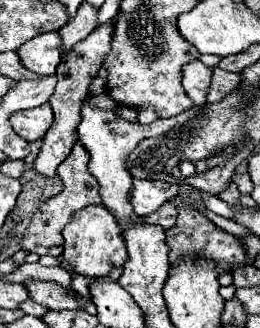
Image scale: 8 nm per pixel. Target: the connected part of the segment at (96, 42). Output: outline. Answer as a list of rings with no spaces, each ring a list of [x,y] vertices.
[[[110,19],[108,23],[104,23],[98,29],[94,29],[86,39],[78,41],[74,45],[74,49],[70,49],[62,57],[62,61],[60,61],[60,65],[56,69],[58,85],[56,85],[54,95],[50,97],[50,105],[54,109],[54,123],[48,129],[46,137],[44,137],[44,143],[42,143],[42,149],[40,149],[38,159],[34,161],[34,169],[38,173],[42,173],[46,177],[54,177],[56,175],[56,167],[70,155],[70,149],[74,147],[74,143],[78,139],[76,137],[76,125],[80,123],[80,107],[82,107],[82,101],[88,95],[88,87],[90,87],[92,79],[98,77],[98,69],[102,67],[104,59],[110,53],[112,37],[114,37],[114,19]]]

